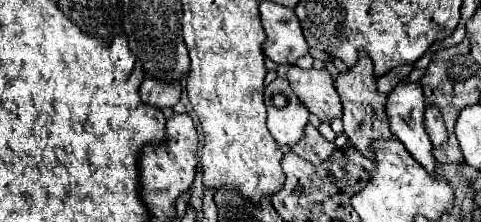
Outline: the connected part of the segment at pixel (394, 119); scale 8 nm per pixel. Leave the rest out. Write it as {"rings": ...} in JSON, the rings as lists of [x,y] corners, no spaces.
{"rings":[[[399,84],[387,96],[387,120],[391,132],[405,144],[411,156],[427,168],[427,172],[435,172],[437,162],[431,156],[431,140],[425,132],[423,116],[425,116],[425,100],[419,84]]]}

